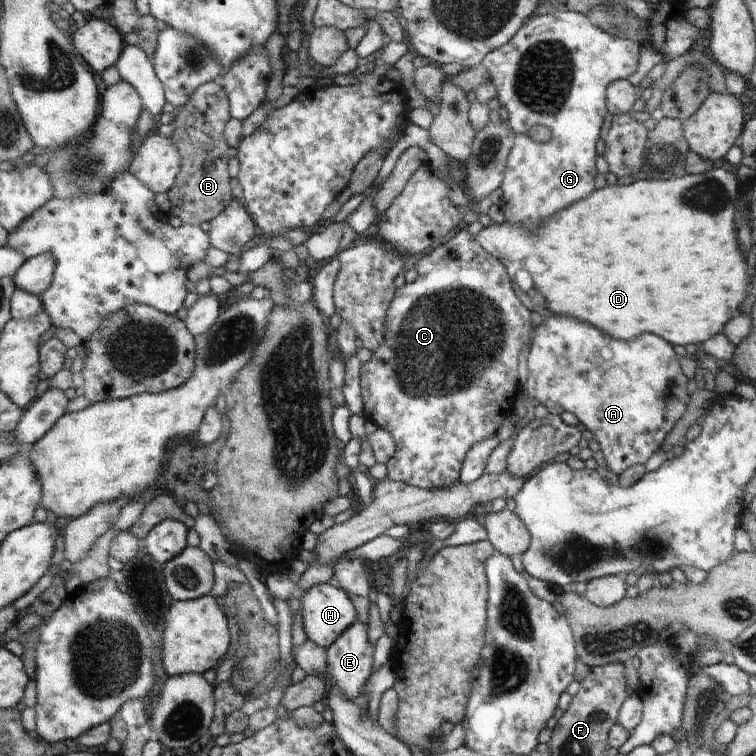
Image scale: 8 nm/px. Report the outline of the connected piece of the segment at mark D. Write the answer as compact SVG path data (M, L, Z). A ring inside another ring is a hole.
M716 166L716 168L704 173L684 173L679 177L667 180L637 179L629 186L620 186L620 184L607 186L603 184L600 188L594 190L588 198L576 202L568 209L560 210L534 231L523 227L512 227L507 223L495 223L493 226L482 228L474 238L485 252L494 255L495 258L500 259L508 266L512 279L519 280L516 284L516 294L520 294L520 298L524 298L524 306L528 306L529 310L536 310L536 304L539 301L550 312L568 315L569 317L576 314L576 318L580 318L581 321L592 322L594 326L600 326L602 330L608 330L608 334L616 334L616 338L623 340L636 338L642 332L652 332L652 334L658 334L660 338L664 338L672 345L683 345L684 347L688 344L698 345L720 334L726 322L729 322L734 314L738 315L740 304L744 302L748 288L750 288L750 276L746 272L746 268L748 268L746 256L744 256L744 250L738 244L738 238L736 238L737 220L734 220L734 202L738 200L740 188L741 181L738 180L737 175L724 166L722 168Z

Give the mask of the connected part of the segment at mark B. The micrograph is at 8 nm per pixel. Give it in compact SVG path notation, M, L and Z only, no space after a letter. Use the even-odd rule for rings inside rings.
M213 81L203 85L193 96L191 102L183 108L179 116L174 120L176 126L173 139L183 154L183 170L179 175L176 187L169 193L172 203L172 215L178 216L183 223L200 225L202 222L212 222L235 199L232 187L232 176L229 165L233 160L232 146L227 142L225 131L227 123L232 119L229 93L222 86L221 81Z

